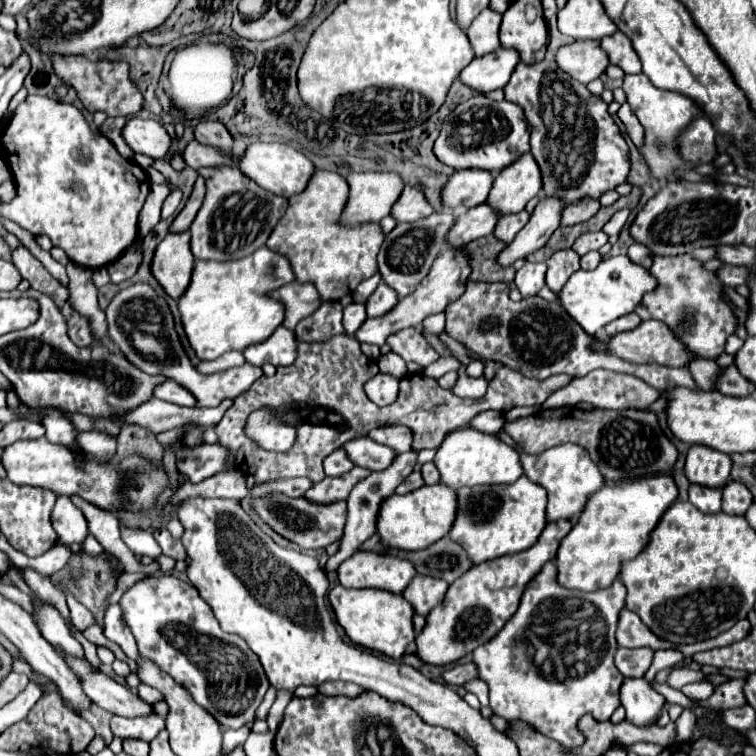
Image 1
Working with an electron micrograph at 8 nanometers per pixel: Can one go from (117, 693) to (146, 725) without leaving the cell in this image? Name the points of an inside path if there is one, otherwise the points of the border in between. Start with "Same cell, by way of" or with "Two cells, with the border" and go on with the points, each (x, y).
Two cells, with the border (114, 715), (137, 717), (146, 716), (148, 713), (154, 712)

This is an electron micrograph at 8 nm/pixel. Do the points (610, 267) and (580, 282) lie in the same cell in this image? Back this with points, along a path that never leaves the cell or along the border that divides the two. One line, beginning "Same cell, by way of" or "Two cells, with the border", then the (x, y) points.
Same cell, by way of (594, 277)

